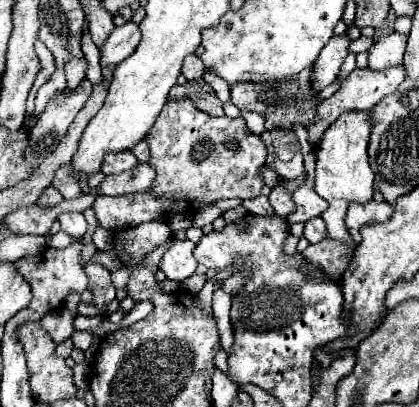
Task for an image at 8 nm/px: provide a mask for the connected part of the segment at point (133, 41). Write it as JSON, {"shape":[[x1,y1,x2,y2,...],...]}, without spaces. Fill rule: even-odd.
{"shape":[[134,22,116,26,100,48,100,66,116,68,122,60,126,60,136,50,138,42,140,42,140,30]]}

